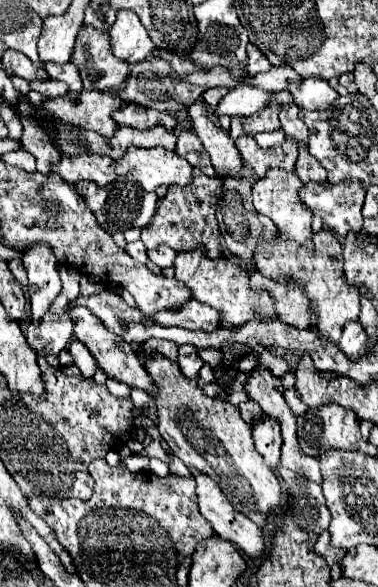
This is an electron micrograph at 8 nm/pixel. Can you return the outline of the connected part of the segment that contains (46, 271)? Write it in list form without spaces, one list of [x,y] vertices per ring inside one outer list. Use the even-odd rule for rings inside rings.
[[[32,245],[22,257],[28,273],[28,295],[32,305],[32,323],[40,323],[42,315],[50,309],[54,299],[60,295],[60,277],[56,271],[58,261],[52,257],[48,245]]]

